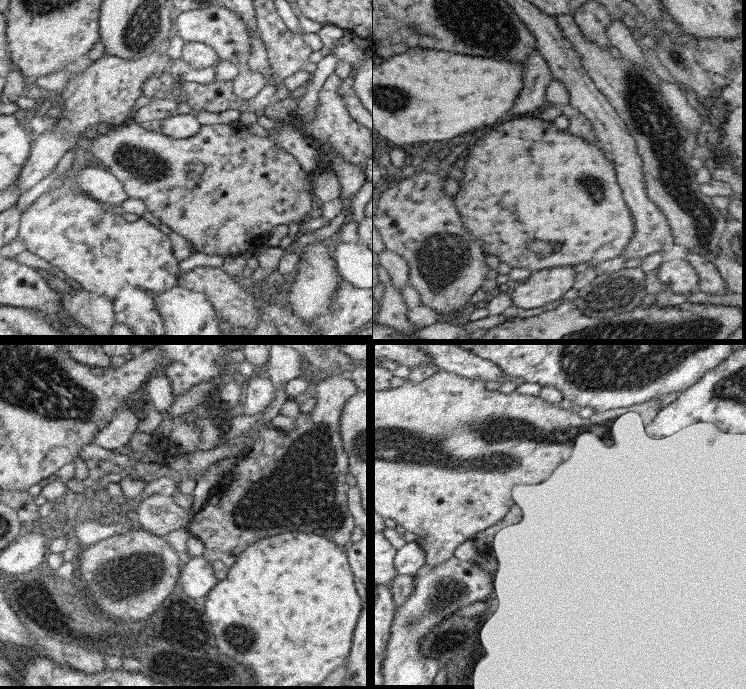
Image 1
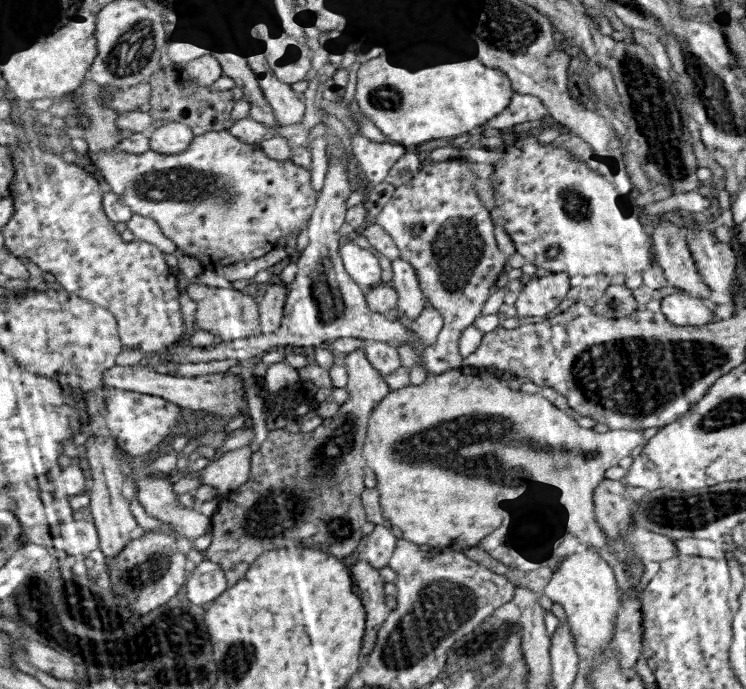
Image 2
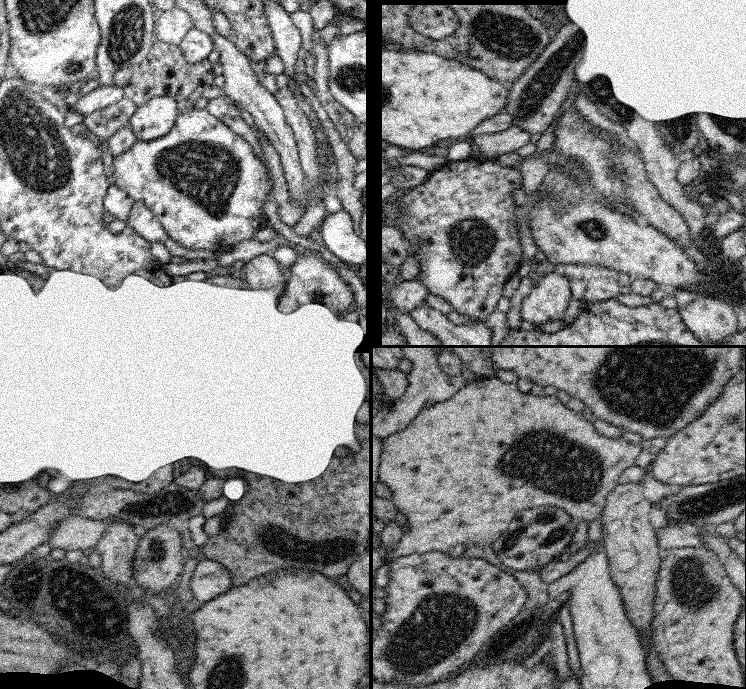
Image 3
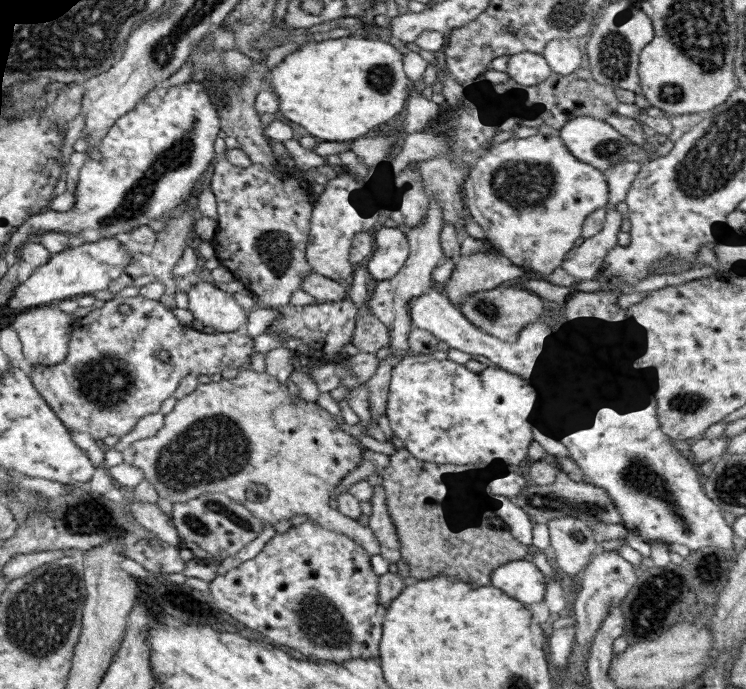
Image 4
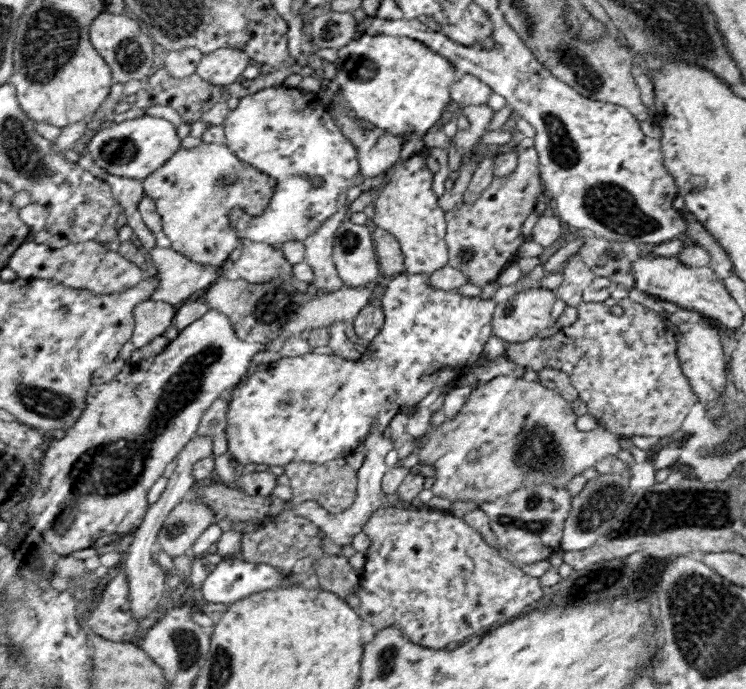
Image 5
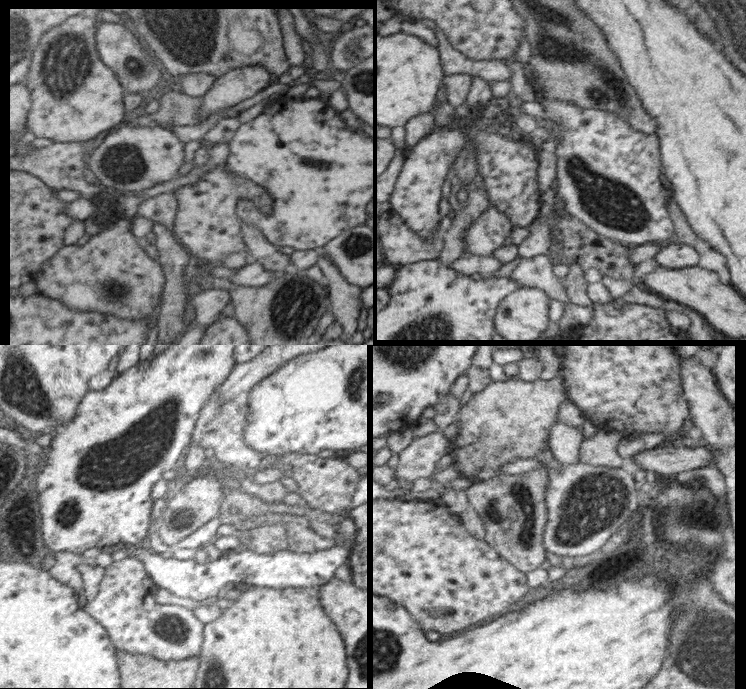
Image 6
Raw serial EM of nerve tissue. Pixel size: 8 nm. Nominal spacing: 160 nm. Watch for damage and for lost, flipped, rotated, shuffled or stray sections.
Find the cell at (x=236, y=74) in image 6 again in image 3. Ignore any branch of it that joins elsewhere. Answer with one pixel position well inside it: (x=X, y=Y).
(x=197, y=46)

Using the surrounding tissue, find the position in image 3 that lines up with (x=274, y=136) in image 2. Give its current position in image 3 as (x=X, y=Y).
(x=254, y=114)

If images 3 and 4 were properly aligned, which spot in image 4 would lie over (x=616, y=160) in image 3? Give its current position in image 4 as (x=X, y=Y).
(x=133, y=159)

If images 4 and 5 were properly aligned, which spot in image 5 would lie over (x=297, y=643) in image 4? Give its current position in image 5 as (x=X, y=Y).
(x=448, y=643)

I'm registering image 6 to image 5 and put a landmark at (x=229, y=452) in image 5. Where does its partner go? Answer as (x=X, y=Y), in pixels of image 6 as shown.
(x=224, y=451)

